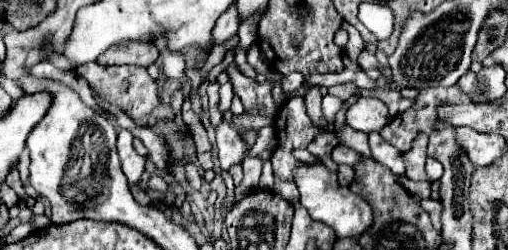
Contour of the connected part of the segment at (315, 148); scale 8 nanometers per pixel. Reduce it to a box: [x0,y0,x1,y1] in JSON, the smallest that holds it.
[308,133,338,169]

